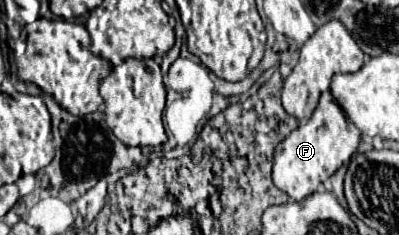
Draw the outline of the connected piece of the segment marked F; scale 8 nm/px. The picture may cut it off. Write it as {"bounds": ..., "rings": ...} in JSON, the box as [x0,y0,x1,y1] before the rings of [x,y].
{"bounds":[273,92,361,200],"rings":[[[323,92],[319,104],[309,120],[301,122],[279,146],[273,156],[273,184],[287,192],[293,200],[303,200],[313,194],[319,184],[323,184],[331,174],[337,172],[349,158],[355,154],[361,132],[357,126],[345,116],[341,106],[335,102],[331,92]]]}

